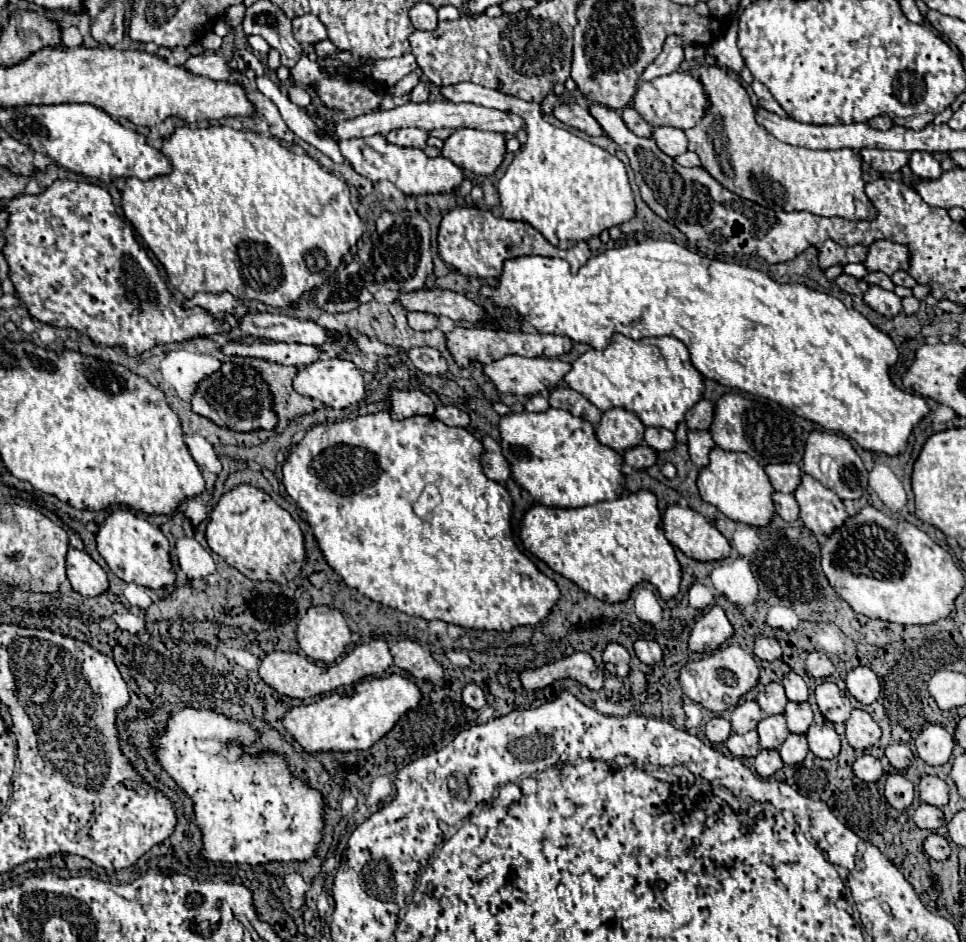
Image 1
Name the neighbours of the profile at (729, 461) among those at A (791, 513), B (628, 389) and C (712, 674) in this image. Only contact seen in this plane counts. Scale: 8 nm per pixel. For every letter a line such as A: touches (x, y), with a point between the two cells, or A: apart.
A: touches (773, 501)
B: apart
C: apart

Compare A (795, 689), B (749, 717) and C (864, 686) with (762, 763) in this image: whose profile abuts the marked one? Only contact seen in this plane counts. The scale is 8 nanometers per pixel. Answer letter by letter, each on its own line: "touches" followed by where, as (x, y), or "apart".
A: apart
B: apart
C: apart

